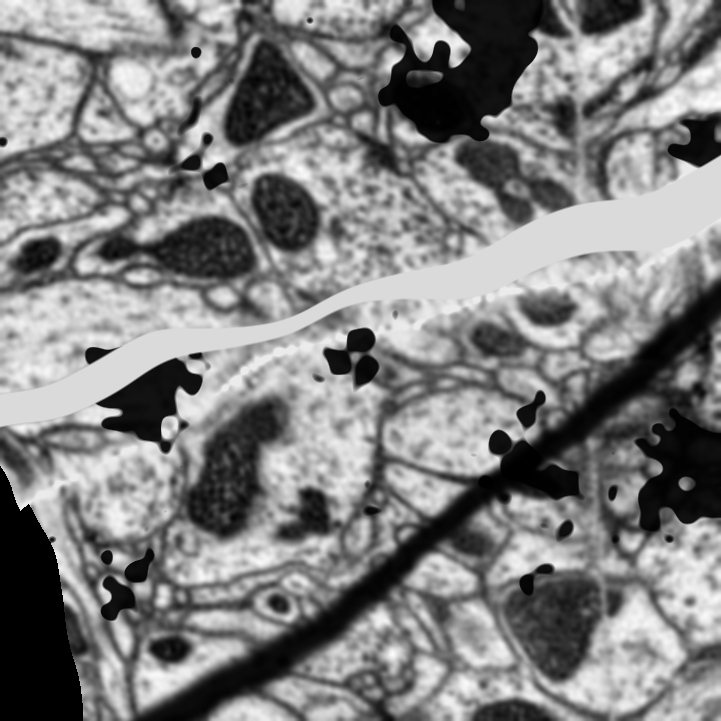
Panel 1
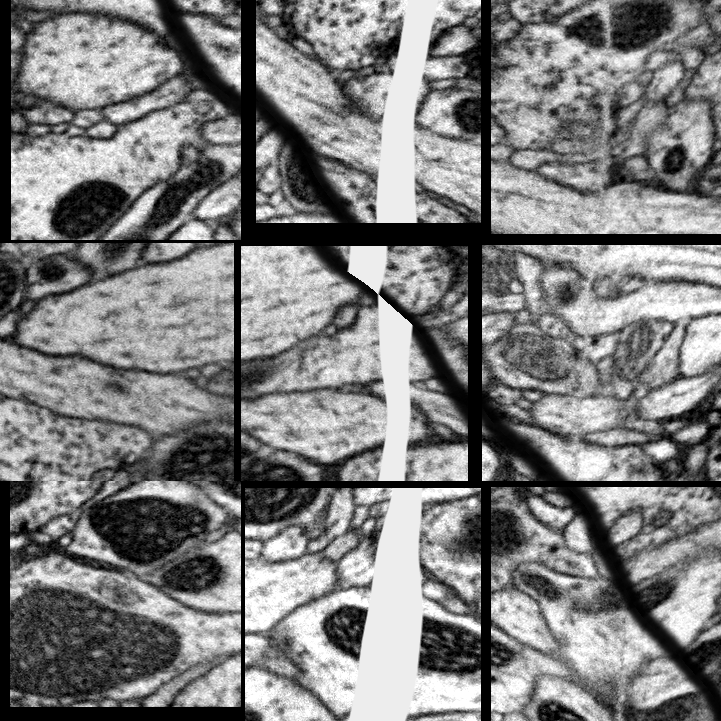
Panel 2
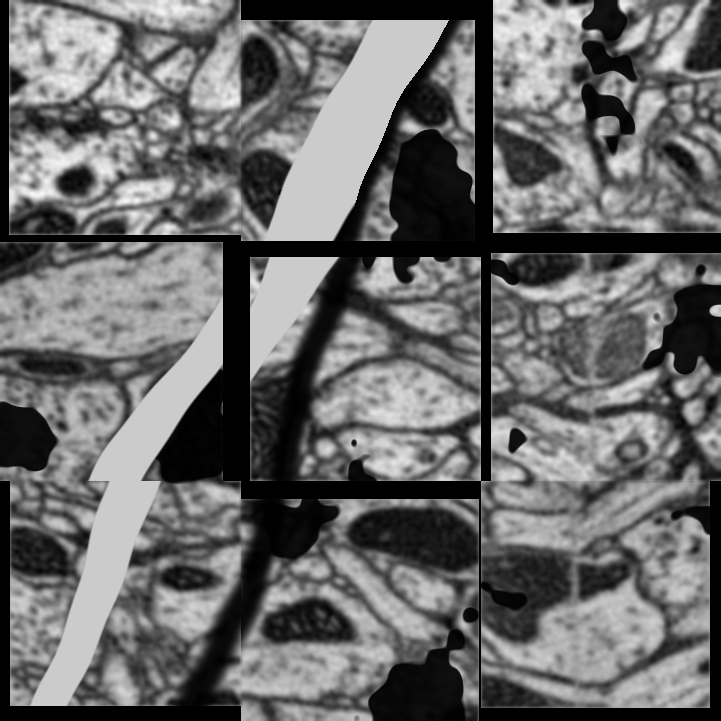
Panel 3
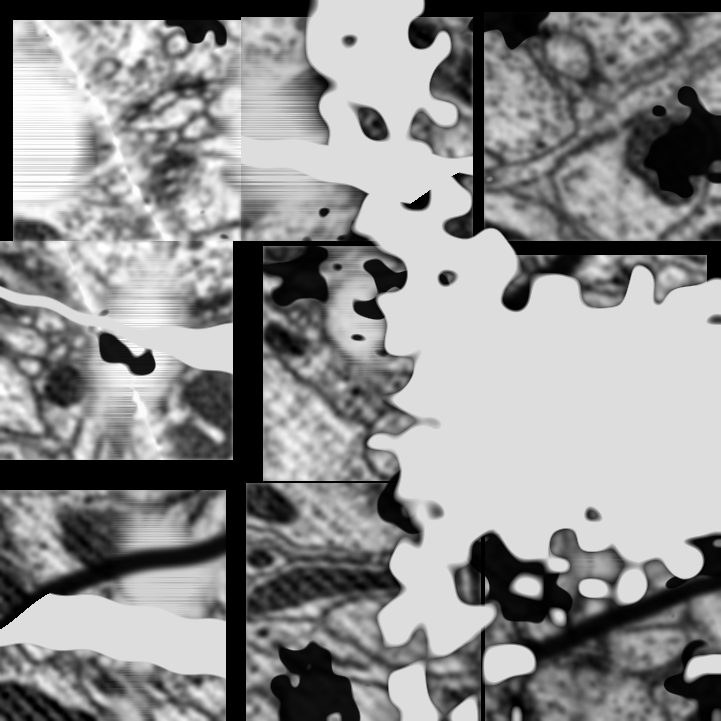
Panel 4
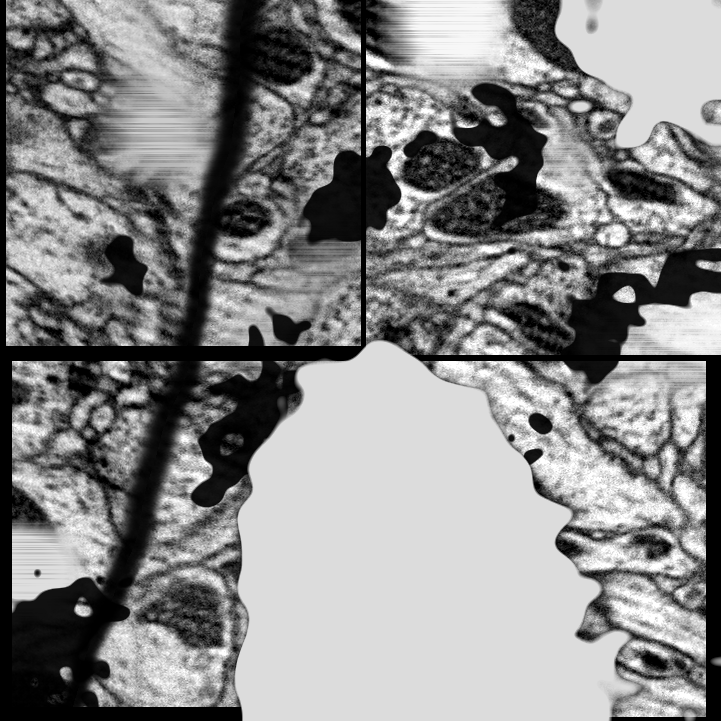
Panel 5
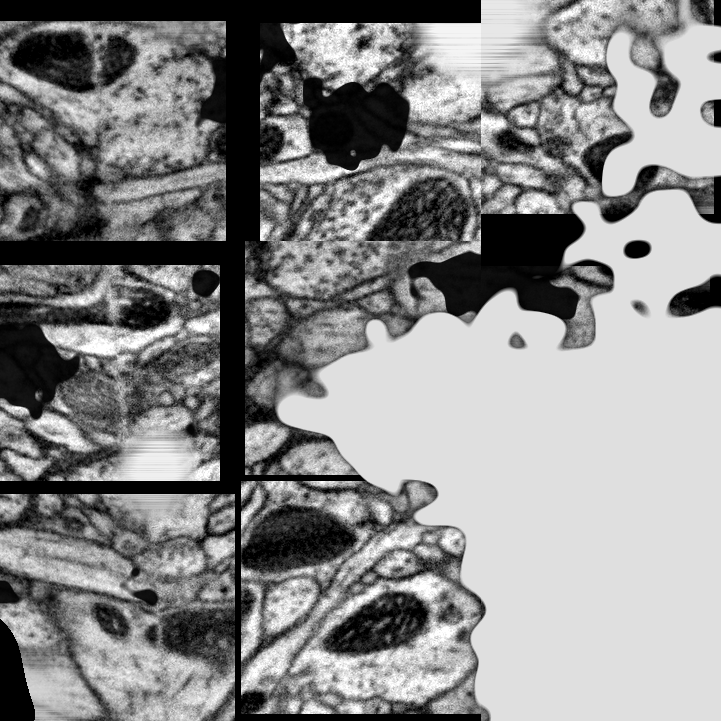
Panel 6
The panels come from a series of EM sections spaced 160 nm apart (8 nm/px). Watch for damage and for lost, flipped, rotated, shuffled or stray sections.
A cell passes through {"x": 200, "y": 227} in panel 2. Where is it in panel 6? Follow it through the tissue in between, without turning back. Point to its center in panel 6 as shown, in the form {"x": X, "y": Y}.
{"x": 540, "y": 208}

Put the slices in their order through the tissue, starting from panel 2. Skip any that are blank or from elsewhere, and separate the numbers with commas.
2, 6, 3, 1, 4, 5

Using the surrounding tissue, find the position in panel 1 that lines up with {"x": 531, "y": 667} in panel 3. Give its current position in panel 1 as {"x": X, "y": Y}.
{"x": 573, "y": 693}

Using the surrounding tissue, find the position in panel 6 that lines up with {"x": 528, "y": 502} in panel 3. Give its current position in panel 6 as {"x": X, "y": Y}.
{"x": 193, "y": 564}

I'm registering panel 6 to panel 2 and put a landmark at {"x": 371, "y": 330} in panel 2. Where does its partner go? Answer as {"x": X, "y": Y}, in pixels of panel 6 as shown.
{"x": 340, "y": 331}

